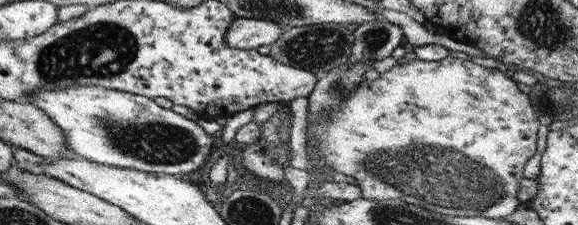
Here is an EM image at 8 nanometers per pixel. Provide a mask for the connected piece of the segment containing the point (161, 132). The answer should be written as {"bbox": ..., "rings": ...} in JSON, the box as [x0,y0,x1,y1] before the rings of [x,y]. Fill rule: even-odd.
{"bbox":[29,85,214,177],"rings":[[[85,85],[66,89],[39,89],[29,95],[29,102],[43,110],[60,127],[67,150],[96,164],[183,177],[200,170],[214,150],[211,134],[199,127],[196,121],[188,120],[173,110],[164,109],[145,96]]]}

